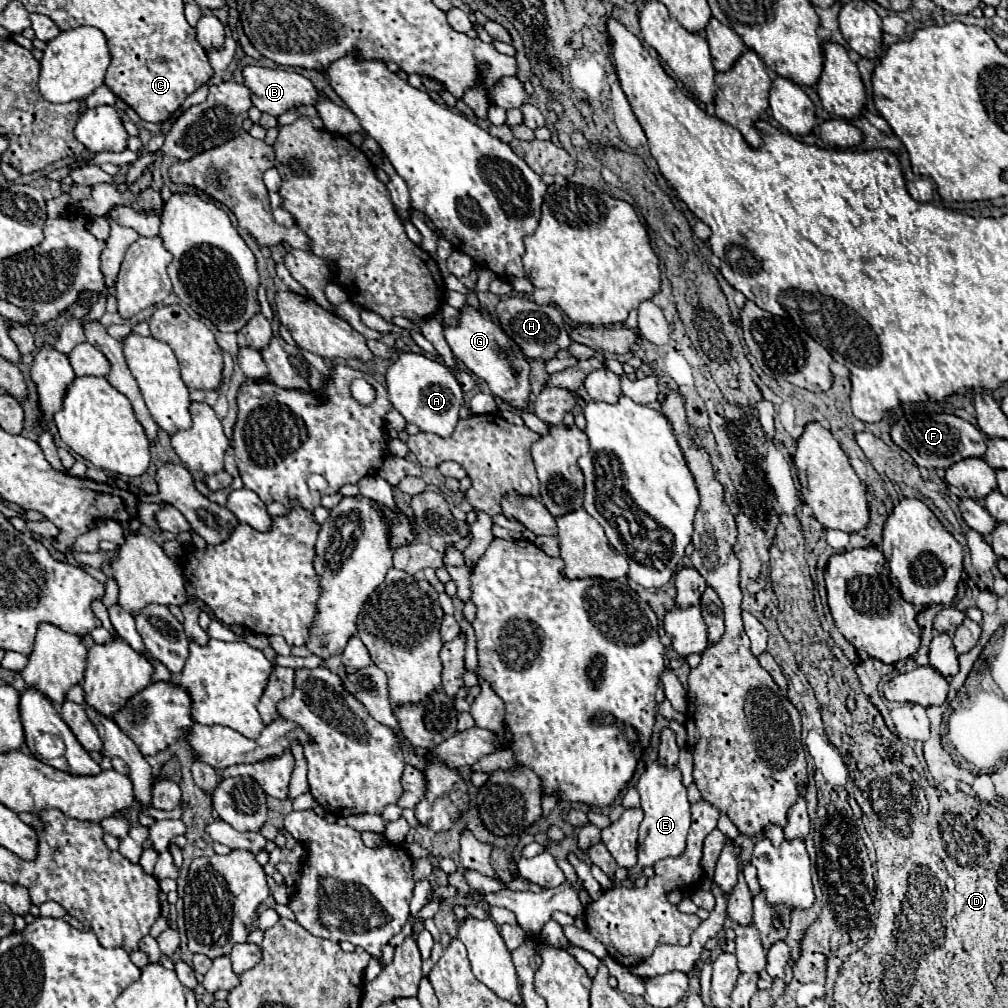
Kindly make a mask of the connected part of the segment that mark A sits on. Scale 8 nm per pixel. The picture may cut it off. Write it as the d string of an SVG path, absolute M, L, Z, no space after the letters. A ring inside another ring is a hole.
M400 353L386 373L388 399L392 407L406 419L408 425L416 425L424 433L438 437L450 437L458 423L458 409L462 407L462 389L454 373L442 363L428 359L420 353Z

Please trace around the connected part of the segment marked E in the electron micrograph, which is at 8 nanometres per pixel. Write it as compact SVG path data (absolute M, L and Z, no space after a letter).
M648 765L644 775L636 785L640 793L640 809L644 813L640 833L638 833L638 861L634 867L626 869L628 879L636 881L642 875L644 867L654 867L660 859L678 857L686 849L686 833L688 833L688 817L690 817L690 803L686 797L686 787L682 785L682 775L676 767L664 769L662 765Z

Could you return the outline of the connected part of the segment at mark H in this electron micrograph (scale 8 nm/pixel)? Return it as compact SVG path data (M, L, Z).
M504 297L496 305L496 317L502 331L522 349L522 353L530 359L548 361L554 359L558 351L568 349L572 339L568 335L562 313L554 305L538 305L526 297Z

